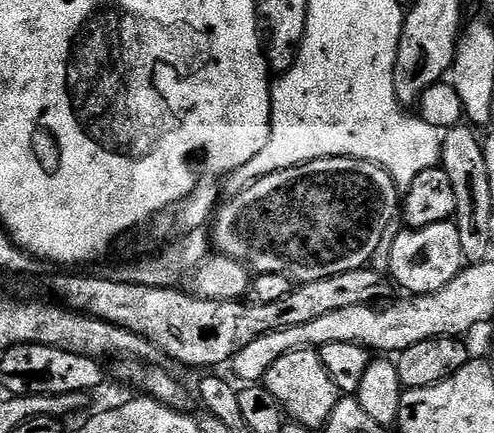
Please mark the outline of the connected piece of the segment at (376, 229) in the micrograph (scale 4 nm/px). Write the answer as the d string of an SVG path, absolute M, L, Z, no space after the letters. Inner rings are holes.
M335 157L332 159L317 159L311 163L300 163L292 169L284 169L272 173L263 179L257 179L252 186L245 187L238 195L229 196L217 208L212 219L212 247L219 255L227 255L236 261L240 261L251 272L263 275L264 273L284 273L294 280L295 284L307 283L308 281L320 281L320 277L332 277L336 273L348 273L357 267L365 267L371 261L370 258L378 251L378 246L387 238L386 230L390 222L396 219L400 211L400 188L392 181L392 177L383 167L375 163L369 163L363 159L347 159Z

